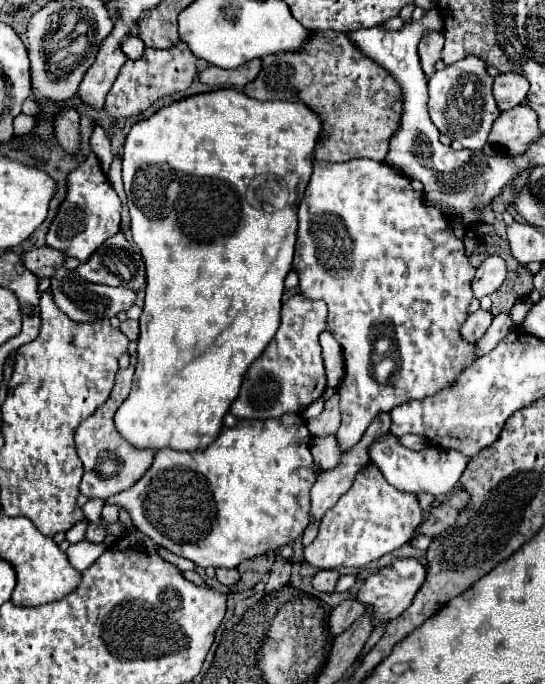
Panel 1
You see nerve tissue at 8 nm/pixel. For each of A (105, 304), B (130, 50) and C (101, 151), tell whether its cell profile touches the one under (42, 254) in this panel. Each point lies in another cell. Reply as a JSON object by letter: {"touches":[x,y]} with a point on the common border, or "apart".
{"A":{"touches":[55,270]},"B":"apart","C":"apart"}

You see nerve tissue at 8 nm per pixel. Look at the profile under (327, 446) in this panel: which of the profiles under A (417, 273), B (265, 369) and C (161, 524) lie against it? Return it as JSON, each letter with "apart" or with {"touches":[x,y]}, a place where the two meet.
{"A":{"touches":[337,444]},"B":"apart","C":{"touches":[312,456]}}

